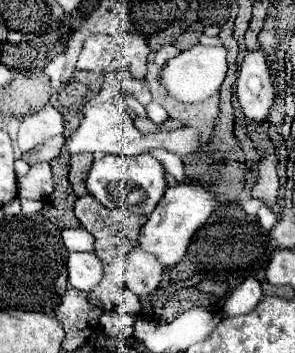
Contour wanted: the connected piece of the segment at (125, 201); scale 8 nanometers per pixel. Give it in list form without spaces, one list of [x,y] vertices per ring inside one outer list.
[[[104,155],[92,163],[86,187],[94,199],[98,199],[104,207],[128,207],[134,213],[150,215],[158,201],[166,191],[164,167],[152,155],[136,155],[136,157],[120,157],[120,155]]]

